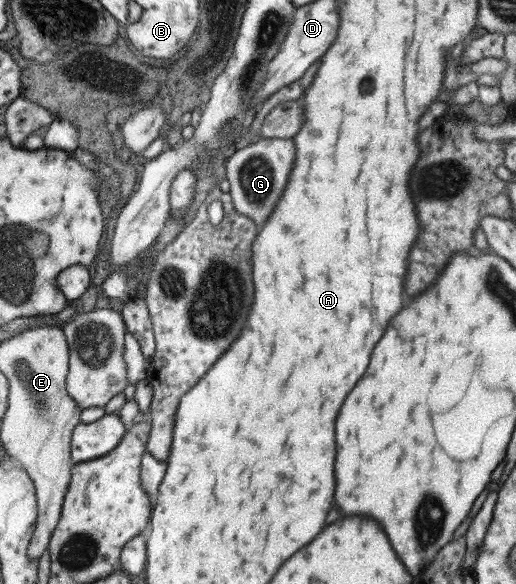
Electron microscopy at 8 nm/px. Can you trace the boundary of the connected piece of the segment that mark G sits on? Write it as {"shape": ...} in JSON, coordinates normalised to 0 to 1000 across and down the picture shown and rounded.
{"shape":[[[512,236],[500,243],[457,257],[436,276],[438,307],[444,313],[444,336],[457,365],[488,375],[500,389],[535,354],[558,301],[572,279],[570,243],[566,236]]]}

